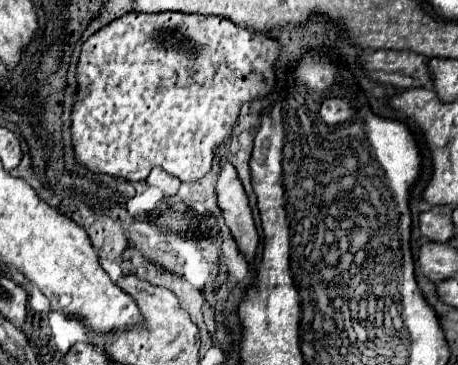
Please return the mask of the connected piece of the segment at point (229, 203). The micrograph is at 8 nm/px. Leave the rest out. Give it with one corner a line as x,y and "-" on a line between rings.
223,162
219,180
217,180
217,202
223,210
225,222
231,228
231,234
237,242
239,252
247,258
247,262
255,260
259,234
255,230
255,222
251,216
251,208
247,202
247,194
237,178
237,172
231,164

